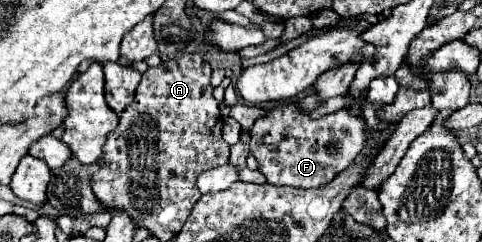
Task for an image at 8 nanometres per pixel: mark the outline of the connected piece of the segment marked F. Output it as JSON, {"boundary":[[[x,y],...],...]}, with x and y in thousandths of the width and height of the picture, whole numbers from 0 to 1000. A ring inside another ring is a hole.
{"boundary":[[[593,421],[556,455],[552,479],[535,488],[519,554],[519,620],[535,661],[535,702],[560,760],[664,777],[734,669],[734,653],[759,595],[763,529],[759,496],[730,471],[722,446],[651,496],[610,421]]]}

